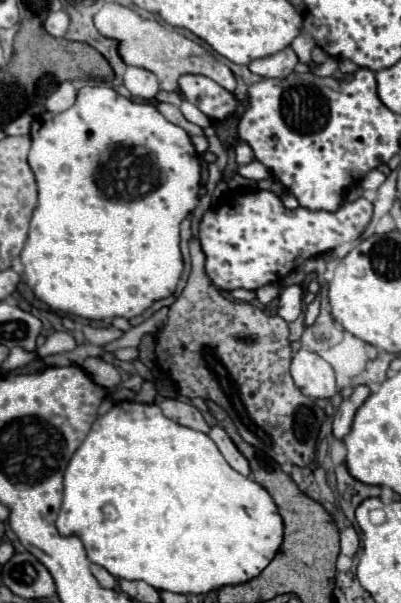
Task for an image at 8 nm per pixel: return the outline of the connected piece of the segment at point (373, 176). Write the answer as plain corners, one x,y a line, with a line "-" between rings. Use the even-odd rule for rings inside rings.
370,170
364,178
362,178
362,188
364,190
376,190
382,182
384,182
384,174
380,170

